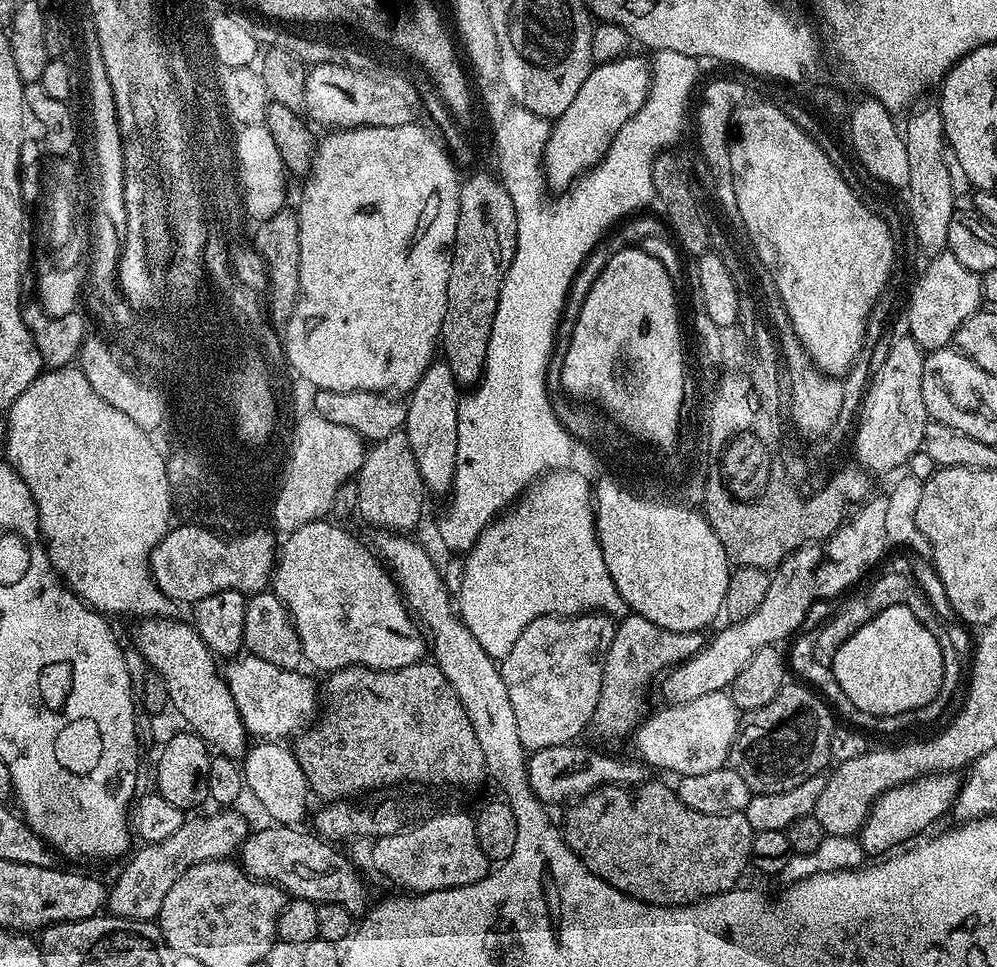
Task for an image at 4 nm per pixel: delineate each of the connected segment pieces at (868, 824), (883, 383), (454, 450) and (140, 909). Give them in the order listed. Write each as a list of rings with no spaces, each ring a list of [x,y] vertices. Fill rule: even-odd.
[[[942,772],[922,776],[918,780],[892,788],[883,796],[878,796],[872,804],[868,816],[864,819],[864,825],[859,830],[859,844],[868,854],[872,854],[872,852],[888,854],[899,849],[905,842],[913,839],[911,836],[915,832],[930,827],[947,808],[949,811],[955,805],[961,783],[961,777],[956,772]],[[903,840],[908,841],[903,842]]]
[[[901,336],[885,351],[888,362],[874,382],[860,432],[860,452],[856,460],[870,474],[886,474],[900,466],[905,467],[910,457],[923,447],[925,426],[929,421],[922,399],[921,376],[925,355],[912,336]]]
[[[434,362],[412,389],[406,400],[408,416],[403,431],[408,435],[410,450],[418,462],[418,470],[429,493],[447,493],[456,473],[458,454],[458,406],[462,392],[446,362]]]
[[[224,806],[219,810],[212,810],[216,812],[209,816],[185,819],[178,834],[170,834],[170,838],[160,844],[145,843],[140,846],[144,848],[137,850],[136,857],[121,870],[120,877],[110,884],[107,911],[124,920],[155,921],[162,910],[162,898],[166,898],[166,890],[174,886],[185,865],[201,860],[222,860],[243,848],[250,835],[250,827],[248,828],[247,818],[242,813],[235,812],[236,810],[235,807]]]

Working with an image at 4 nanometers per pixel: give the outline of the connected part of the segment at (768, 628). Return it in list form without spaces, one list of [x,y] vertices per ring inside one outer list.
[[[873,495],[871,498],[864,500],[855,510],[856,513],[849,515],[840,529],[836,531],[829,540],[823,541],[822,547],[809,546],[799,548],[797,552],[791,554],[780,563],[780,567],[771,573],[769,589],[767,590],[762,604],[745,620],[736,623],[729,623],[729,628],[724,628],[716,637],[711,637],[710,642],[705,643],[702,651],[697,656],[691,656],[688,660],[681,660],[675,668],[671,669],[663,677],[664,696],[669,705],[685,704],[694,698],[702,698],[702,694],[714,694],[715,692],[725,691],[738,678],[742,666],[750,662],[753,652],[759,648],[779,645],[779,640],[787,638],[791,632],[799,633],[800,623],[808,616],[812,604],[819,600],[828,600],[831,596],[836,596],[839,592],[847,593],[852,583],[859,576],[864,576],[880,559],[884,556],[884,551],[890,548],[888,535],[886,534],[886,506],[888,505],[887,495]]]

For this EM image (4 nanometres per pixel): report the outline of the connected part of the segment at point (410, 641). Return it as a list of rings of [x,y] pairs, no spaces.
[[[328,518],[311,520],[309,524],[287,533],[285,540],[288,541],[285,544],[283,541],[278,552],[270,588],[288,607],[302,642],[305,661],[321,668],[324,674],[357,666],[390,670],[423,661],[426,656],[425,637],[424,640],[420,637],[417,621],[410,615],[393,573],[371,547],[368,549],[362,541],[355,540],[344,528],[347,527]]]

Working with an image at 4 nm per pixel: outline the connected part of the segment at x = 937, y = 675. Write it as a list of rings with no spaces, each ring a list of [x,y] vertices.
[[[890,606],[882,610],[862,630],[858,630],[834,654],[830,662],[834,678],[859,710],[874,716],[896,716],[904,711],[926,706],[944,688],[942,650],[910,614],[906,606]]]

